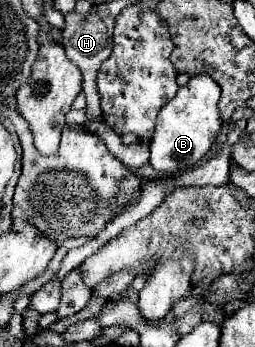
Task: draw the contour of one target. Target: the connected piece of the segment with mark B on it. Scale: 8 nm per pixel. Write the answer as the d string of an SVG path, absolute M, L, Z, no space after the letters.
M197 74L191 76L189 82L177 90L175 98L169 100L159 110L155 134L151 140L151 160L149 160L155 170L177 176L191 170L197 162L201 162L207 156L223 124L217 110L219 92L221 92L219 84L209 74Z

